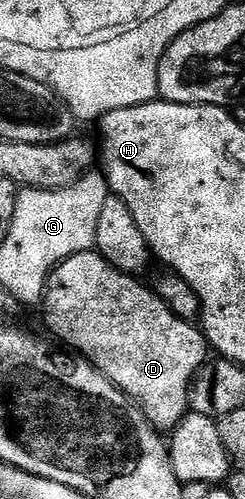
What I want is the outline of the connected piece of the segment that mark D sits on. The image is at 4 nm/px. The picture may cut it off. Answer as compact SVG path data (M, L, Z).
M96 251L80 253L79 255L71 255L62 265L58 265L49 275L49 281L45 285L45 296L43 298L43 310L45 309L45 321L49 324L49 329L62 341L65 345L70 345L74 354L80 355L85 360L90 361L95 368L108 381L125 393L130 401L136 403L143 416L148 419L149 424L158 431L172 431L176 429L177 424L185 418L185 414L190 412L191 406L189 403L189 391L193 388L193 377L200 371L202 365L206 364L207 356L205 357L205 349L207 353L207 342L205 334L194 322L184 321L175 316L171 310L165 305L165 300L158 297L152 288L149 289L145 285L140 285L136 276L125 273L102 257Z

